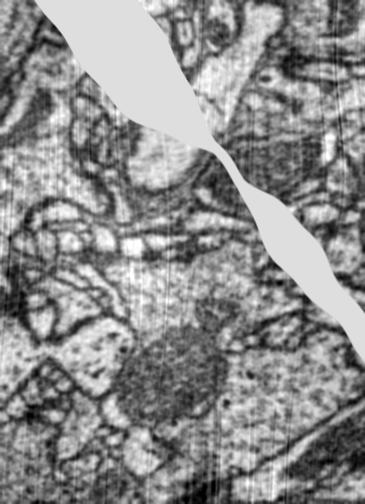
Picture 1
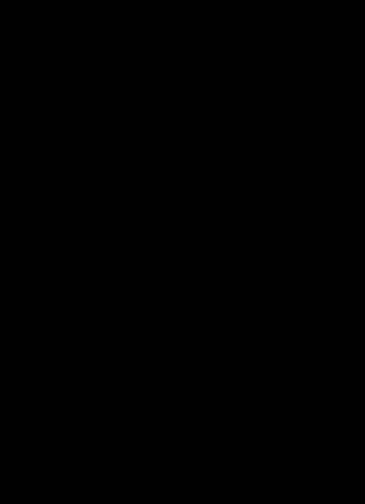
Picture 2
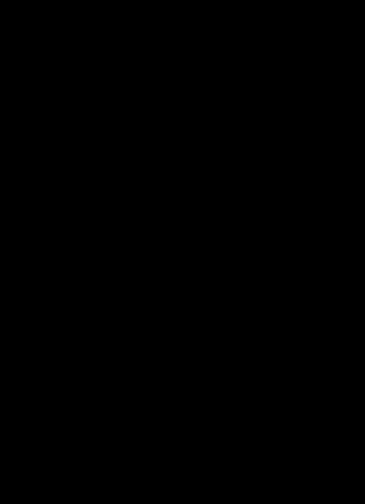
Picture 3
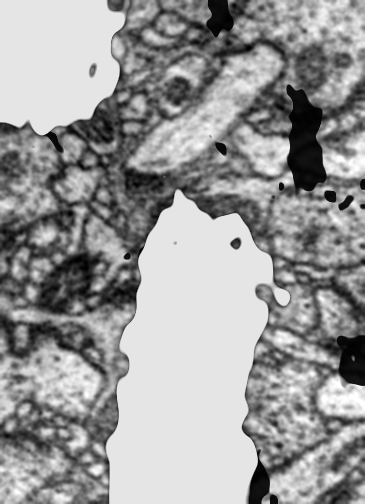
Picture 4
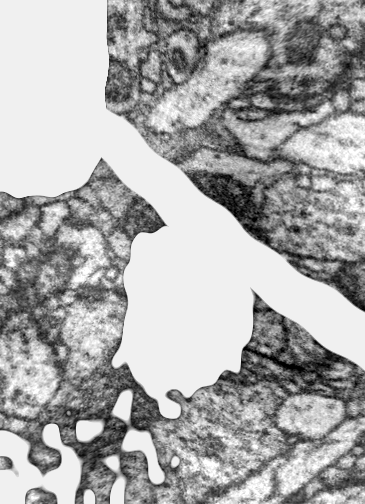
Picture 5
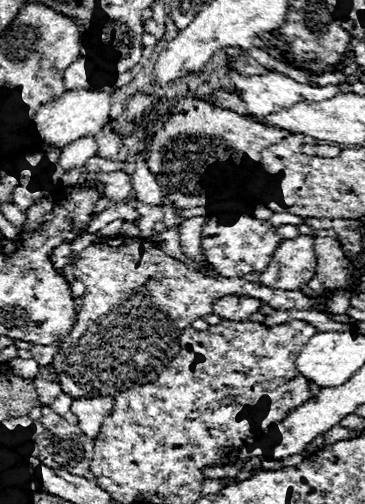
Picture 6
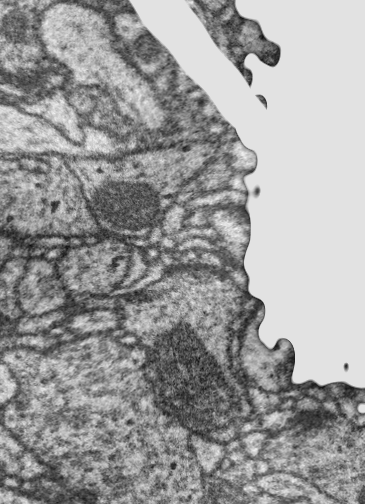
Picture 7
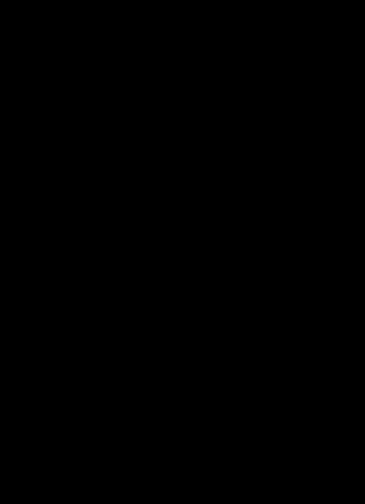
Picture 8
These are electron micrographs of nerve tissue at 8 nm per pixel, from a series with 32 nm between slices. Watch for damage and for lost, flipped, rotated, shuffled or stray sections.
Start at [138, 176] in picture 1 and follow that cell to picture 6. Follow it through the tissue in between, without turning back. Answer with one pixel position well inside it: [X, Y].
[241, 4]

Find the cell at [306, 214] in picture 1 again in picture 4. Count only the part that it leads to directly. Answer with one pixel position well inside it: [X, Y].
[281, 276]

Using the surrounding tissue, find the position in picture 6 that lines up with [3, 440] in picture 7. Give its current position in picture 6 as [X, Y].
[304, 417]

